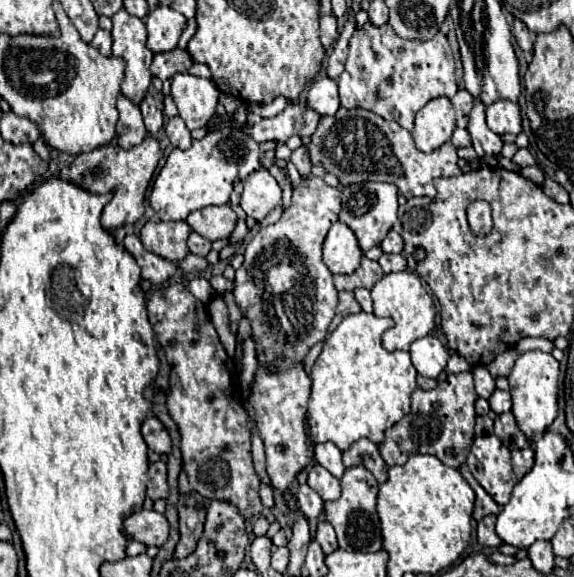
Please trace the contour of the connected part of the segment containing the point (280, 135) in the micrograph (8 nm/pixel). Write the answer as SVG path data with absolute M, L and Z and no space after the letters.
M291 102L281 114L261 120L257 126L245 132L257 142L265 142L265 140L285 142L295 134L301 138L309 138L315 132L317 122L319 122L319 114L315 114L315 110L311 110L305 102Z

